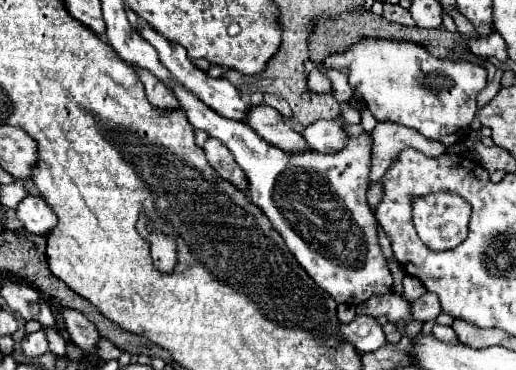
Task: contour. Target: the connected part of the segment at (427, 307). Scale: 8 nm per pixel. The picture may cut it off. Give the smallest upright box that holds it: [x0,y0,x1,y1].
[411,293,441,321]

